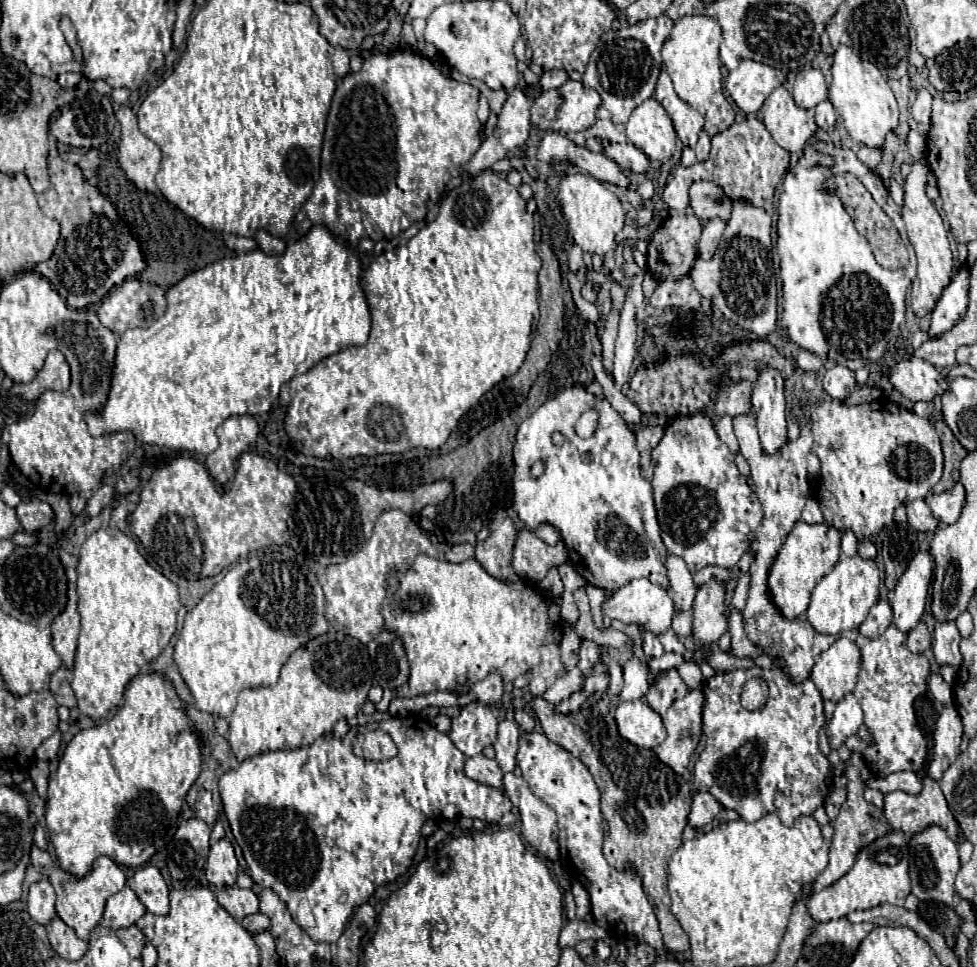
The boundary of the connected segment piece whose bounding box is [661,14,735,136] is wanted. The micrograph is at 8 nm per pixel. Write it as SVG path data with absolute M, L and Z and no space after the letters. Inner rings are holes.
M683 16L673 22L673 30L663 44L663 64L667 74L673 80L675 92L681 100L691 104L705 116L705 132L709 136L727 130L735 122L735 112L731 104L723 96L721 86L721 62L719 62L719 46L723 42L721 26L711 16Z

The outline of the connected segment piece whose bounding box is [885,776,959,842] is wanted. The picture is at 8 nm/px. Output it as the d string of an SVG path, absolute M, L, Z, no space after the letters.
M923 776L921 784L923 784L923 790L919 794L915 794L915 796L907 794L907 792L889 792L889 794L885 794L885 816L887 816L889 824L895 830L903 830L907 834L917 834L917 832L925 830L927 826L937 824L949 834L949 838L953 838L957 842L959 840L957 838L959 826L957 826L947 802L945 802L945 796L943 796L937 780L933 780L929 776Z

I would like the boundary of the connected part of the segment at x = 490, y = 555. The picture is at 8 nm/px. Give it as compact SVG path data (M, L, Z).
M499 510L491 520L489 530L489 538L475 546L475 558L491 576L505 582L515 582L517 576L511 568L511 550L517 538L515 524L505 510Z

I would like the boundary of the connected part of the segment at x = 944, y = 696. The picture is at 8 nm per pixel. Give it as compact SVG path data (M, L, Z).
M931 674L931 678L929 678L929 690L931 690L931 694L939 702L953 704L953 688L939 674Z

